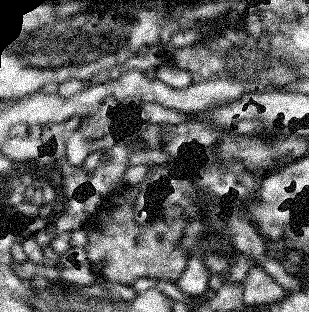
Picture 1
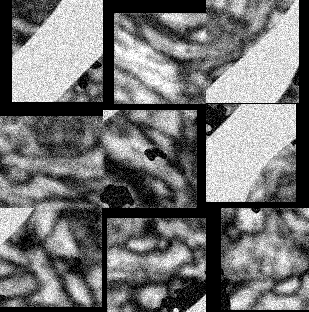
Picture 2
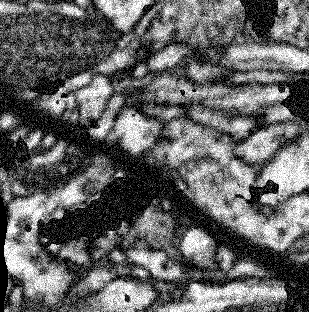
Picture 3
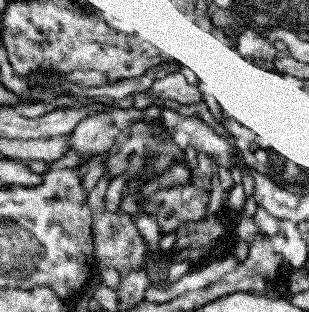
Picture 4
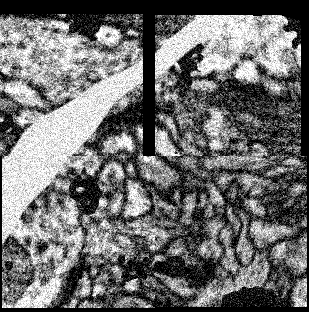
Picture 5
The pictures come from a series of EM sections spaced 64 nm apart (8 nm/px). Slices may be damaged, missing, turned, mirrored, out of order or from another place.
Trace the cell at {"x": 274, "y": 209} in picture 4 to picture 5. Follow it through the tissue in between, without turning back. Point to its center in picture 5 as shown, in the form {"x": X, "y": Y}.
{"x": 262, "y": 235}

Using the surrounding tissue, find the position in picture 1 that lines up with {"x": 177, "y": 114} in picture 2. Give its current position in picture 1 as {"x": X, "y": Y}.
{"x": 64, "y": 149}

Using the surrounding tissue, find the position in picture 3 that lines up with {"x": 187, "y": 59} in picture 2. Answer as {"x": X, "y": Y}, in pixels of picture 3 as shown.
{"x": 240, "y": 165}

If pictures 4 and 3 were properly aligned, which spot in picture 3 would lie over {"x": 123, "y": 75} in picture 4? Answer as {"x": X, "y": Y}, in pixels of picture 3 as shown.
{"x": 217, "y": 51}

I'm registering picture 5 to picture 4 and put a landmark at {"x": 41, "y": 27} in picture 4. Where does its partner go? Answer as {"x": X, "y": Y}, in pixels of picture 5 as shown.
{"x": 3, "y": 43}

